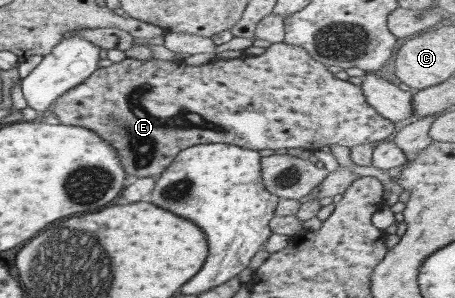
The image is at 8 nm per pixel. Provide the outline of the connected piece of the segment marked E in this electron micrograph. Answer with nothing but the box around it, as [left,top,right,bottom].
[49,43,394,177]

